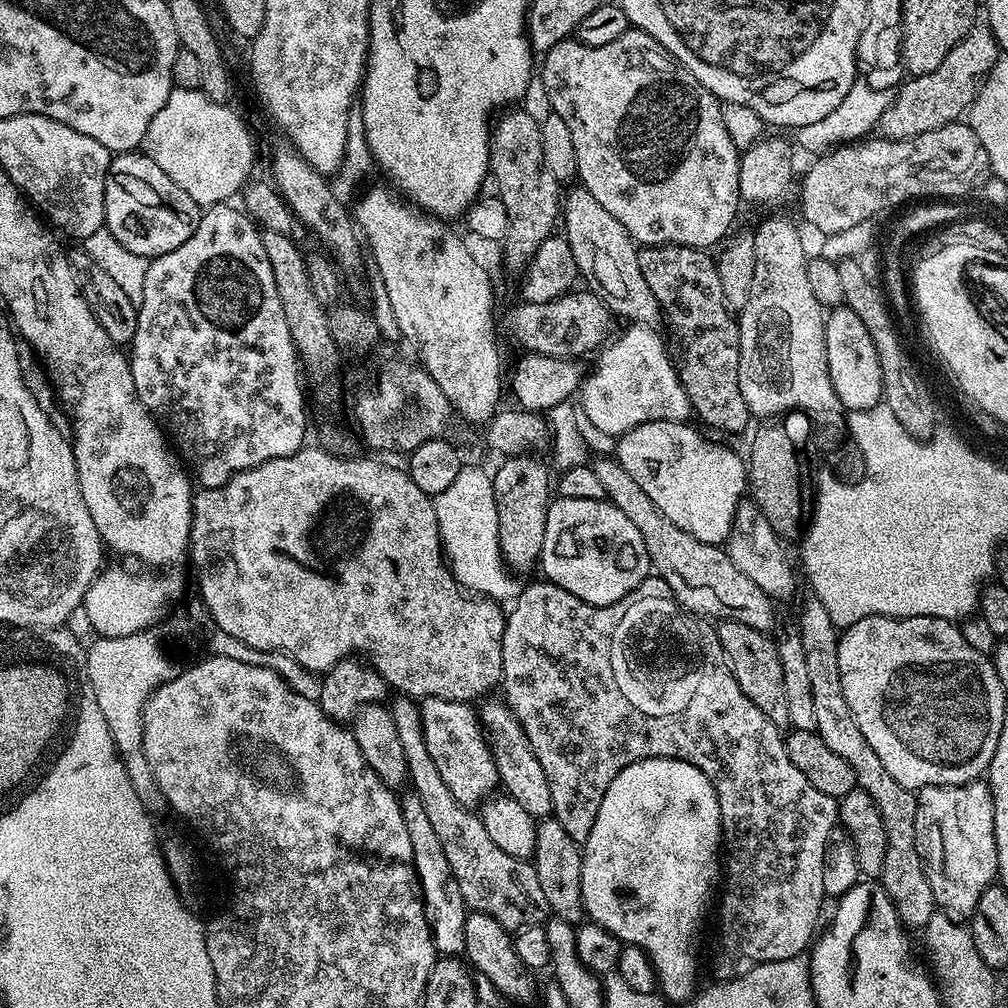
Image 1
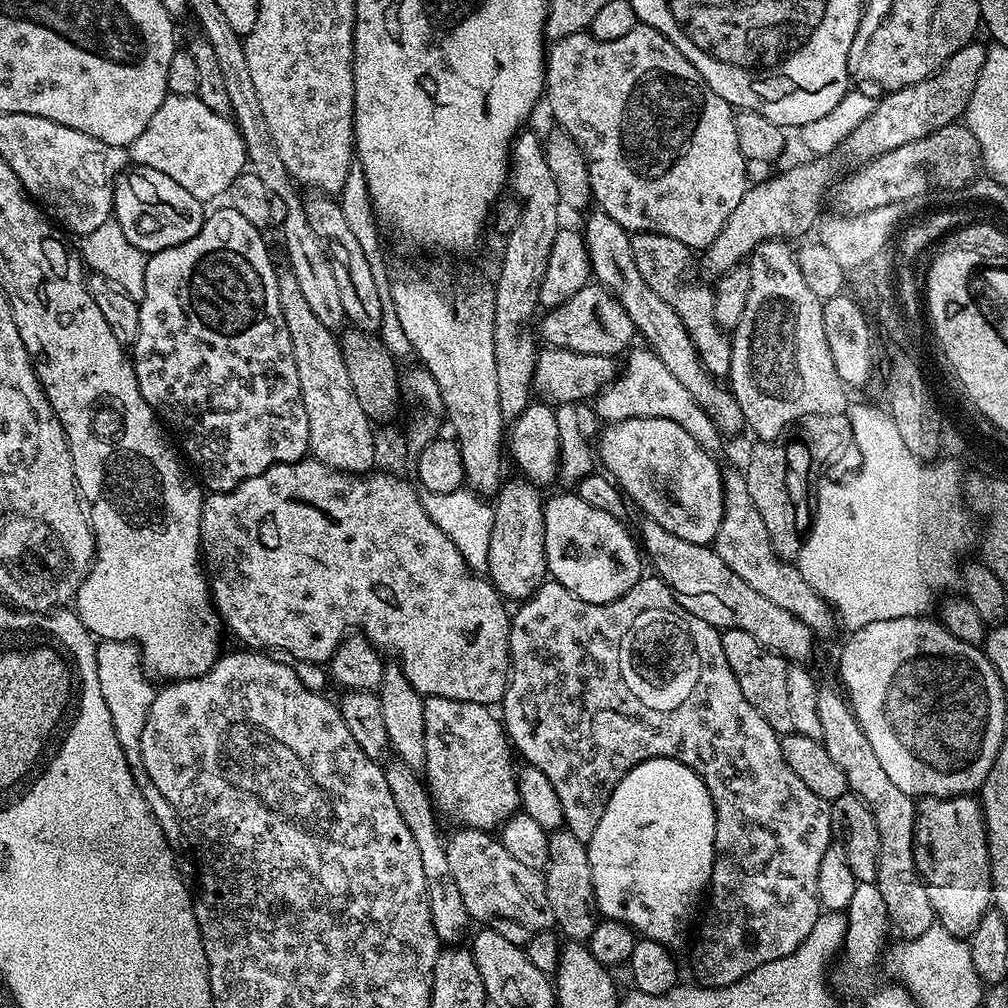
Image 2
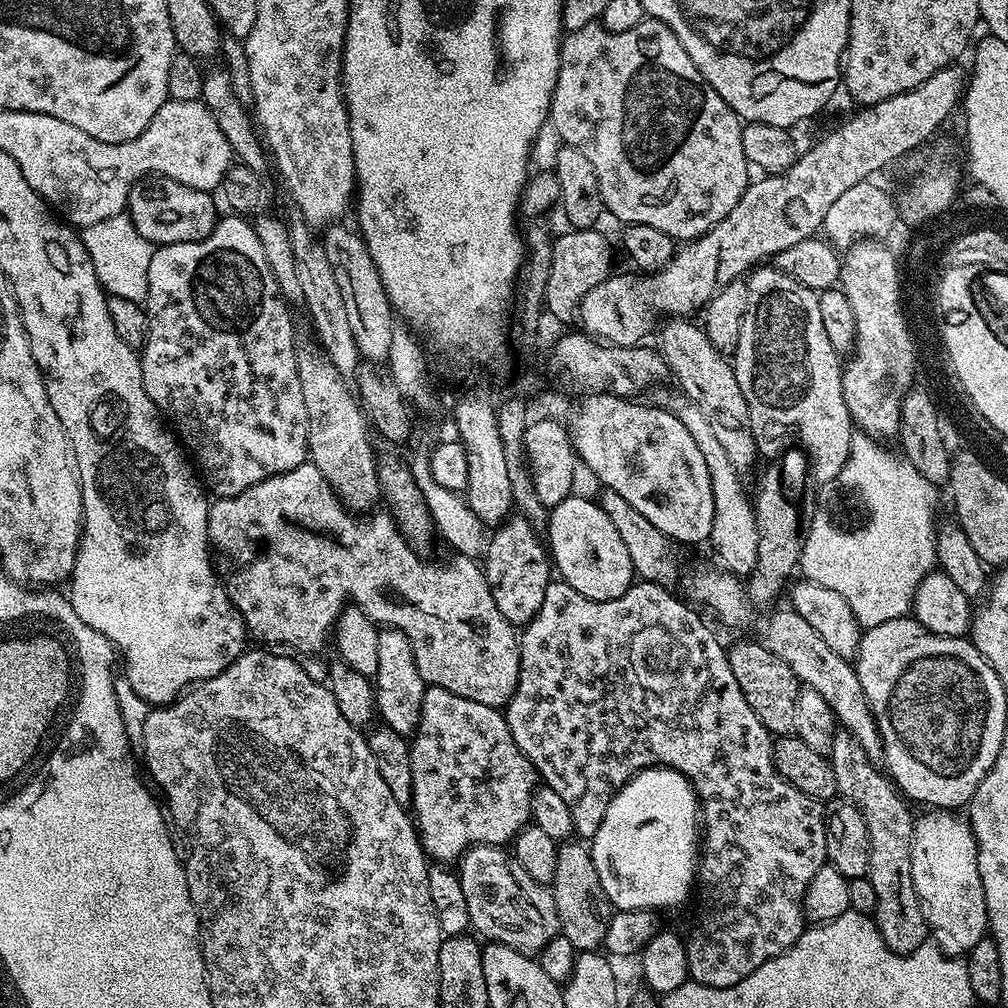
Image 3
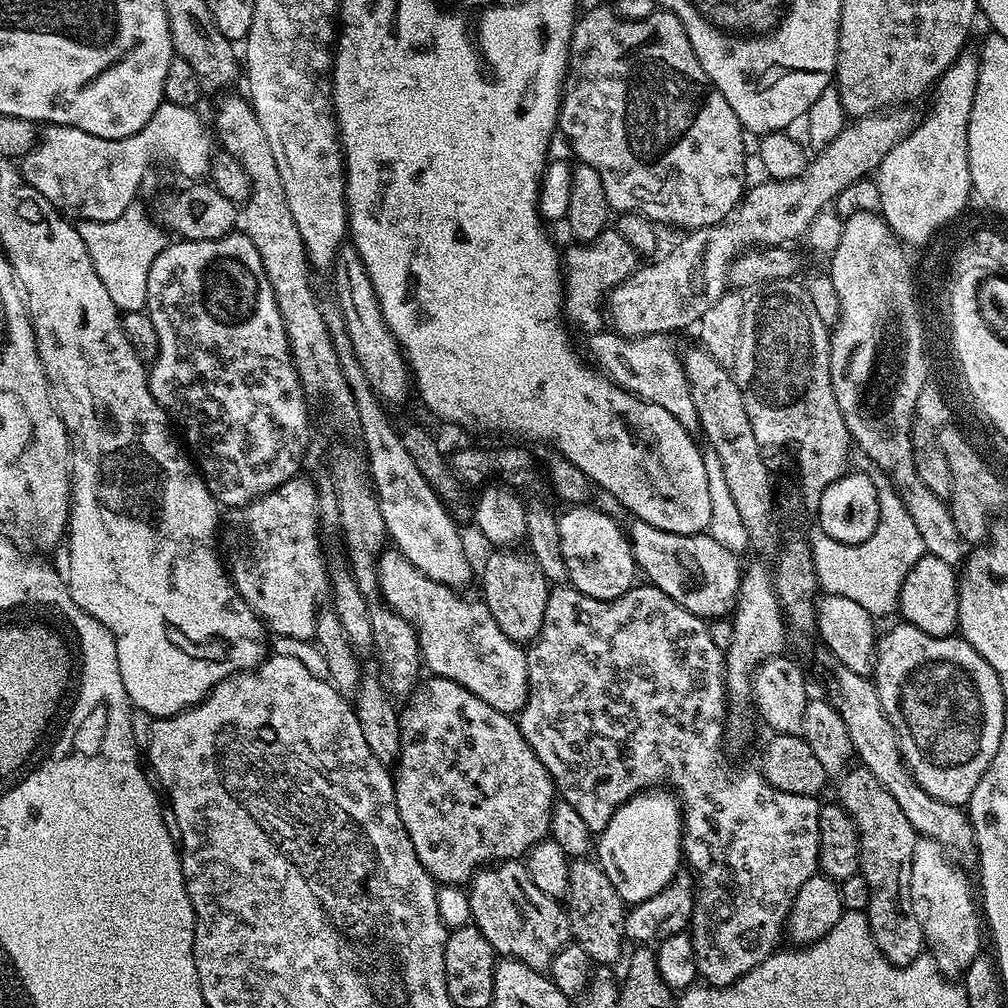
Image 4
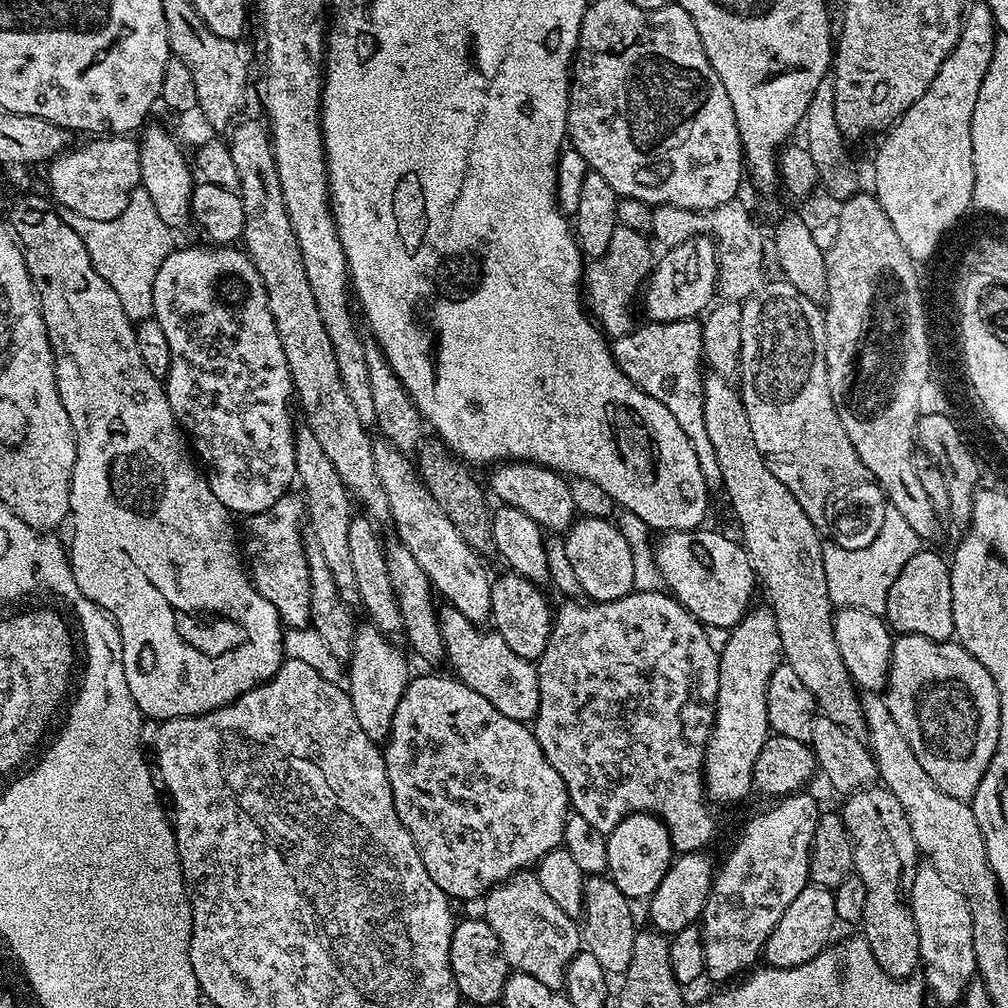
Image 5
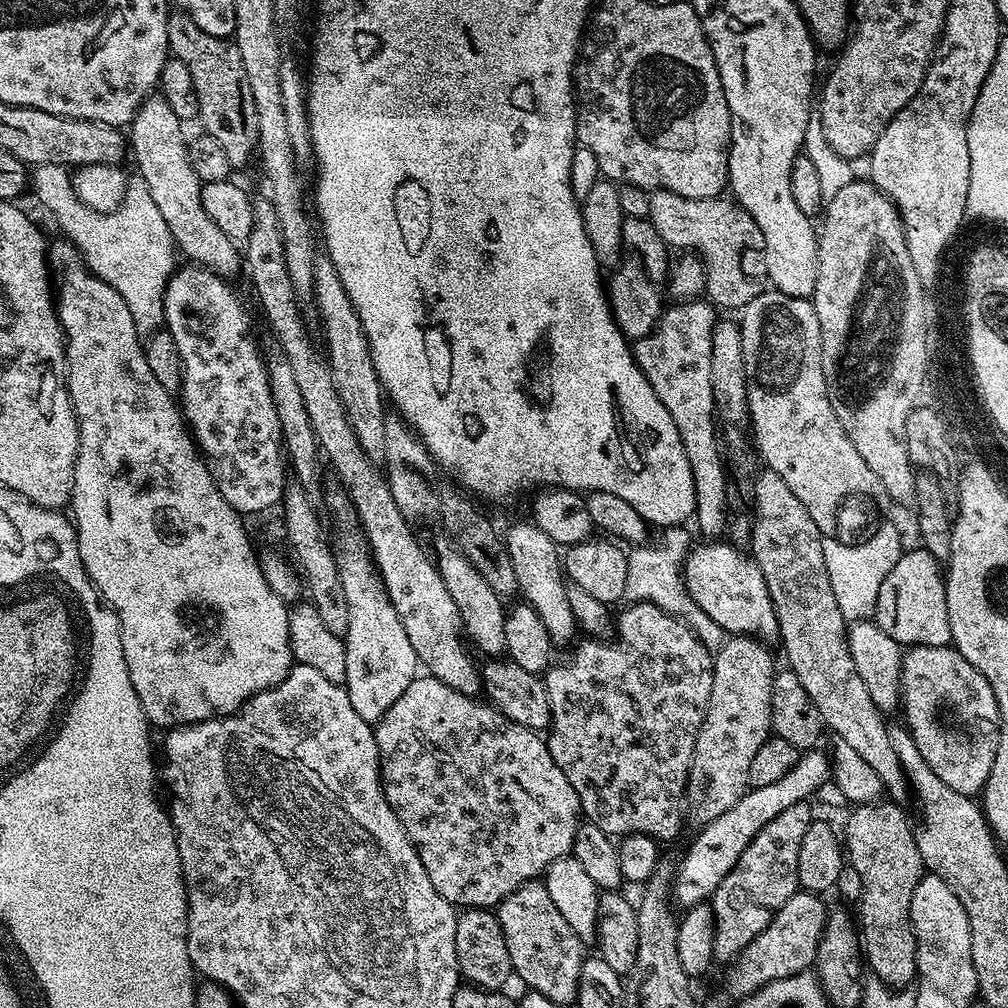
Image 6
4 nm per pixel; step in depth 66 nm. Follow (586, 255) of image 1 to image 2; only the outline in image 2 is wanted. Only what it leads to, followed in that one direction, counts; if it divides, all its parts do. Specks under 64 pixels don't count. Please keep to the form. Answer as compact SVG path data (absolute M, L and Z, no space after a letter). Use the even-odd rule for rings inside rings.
M593 212L588 225L582 228L582 235L584 244L588 247L588 261L595 283L615 296L626 314L630 314L639 339L644 339L641 341L651 347L652 353L666 362L666 370L670 370L670 374L674 374L674 378L678 378L678 382L682 382L682 386L690 390L694 402L698 402L698 406L702 406L702 410L710 414L721 434L745 431L742 406L738 406L731 387L725 386L704 369L694 342L690 342L690 334L686 334L686 326L682 326L682 318L674 314L674 306L670 306L670 302L662 302L662 298L658 298L658 294L654 294L654 290L650 290L650 286L642 282L642 274L638 274L638 265L634 263L634 254L631 253L631 235L628 229L614 222L614 218L610 218L605 212Z

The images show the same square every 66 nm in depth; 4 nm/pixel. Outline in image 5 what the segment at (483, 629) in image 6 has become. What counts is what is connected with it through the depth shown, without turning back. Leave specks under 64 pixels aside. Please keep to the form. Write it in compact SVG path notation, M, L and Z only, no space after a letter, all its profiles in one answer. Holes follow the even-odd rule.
M383 438L373 441L372 453L378 478L389 499L391 523L396 528L397 539L414 555L433 589L442 598L444 596L451 607L472 623L485 623L492 612L492 578L488 576L481 555L473 551L455 529L445 511L426 490L413 461L405 453L398 451L394 444Z

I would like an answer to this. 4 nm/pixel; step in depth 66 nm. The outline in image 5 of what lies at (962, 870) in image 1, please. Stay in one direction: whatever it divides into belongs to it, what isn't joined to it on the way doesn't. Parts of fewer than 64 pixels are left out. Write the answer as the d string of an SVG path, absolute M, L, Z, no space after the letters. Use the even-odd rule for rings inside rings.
M931 866L917 867L916 877L910 893L910 907L914 914L914 922L918 930L918 950L922 965L922 979L927 991L940 1004L959 1005L964 999L964 991L968 983L977 975L974 958L974 930L970 926L970 906L966 906L966 898L954 890L954 886L946 886L942 874Z

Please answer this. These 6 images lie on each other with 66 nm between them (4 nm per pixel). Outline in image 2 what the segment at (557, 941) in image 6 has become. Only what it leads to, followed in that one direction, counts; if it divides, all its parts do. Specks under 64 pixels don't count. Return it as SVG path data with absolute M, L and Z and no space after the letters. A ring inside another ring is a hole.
M463 826L455 831L446 840L446 859L450 861L454 882L458 882L462 902L466 902L469 921L476 923L477 920L477 925L494 930L502 934L502 938L510 938L510 942L521 946L527 945L534 934L549 931L554 921L543 875L530 870L530 866L522 866L492 832Z

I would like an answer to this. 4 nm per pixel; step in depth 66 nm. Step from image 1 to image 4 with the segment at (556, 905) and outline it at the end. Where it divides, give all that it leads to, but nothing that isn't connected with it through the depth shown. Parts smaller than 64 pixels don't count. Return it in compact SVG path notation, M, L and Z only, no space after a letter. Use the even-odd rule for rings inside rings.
M576 858L568 866L568 894L566 897L568 923L572 926L572 940L592 959L593 965L612 966L626 946L624 937L624 900L610 886L610 878L592 858Z

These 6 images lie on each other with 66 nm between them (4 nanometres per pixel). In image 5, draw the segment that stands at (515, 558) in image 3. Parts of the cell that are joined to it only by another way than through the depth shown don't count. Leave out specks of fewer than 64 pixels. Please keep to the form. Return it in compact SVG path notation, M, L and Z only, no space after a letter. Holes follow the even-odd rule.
M508 570L505 573L505 576L496 576L491 581L491 627L500 635L502 642L506 642L506 646L518 654L518 658L535 662L539 660L542 650L546 650L546 642L550 642L554 623L553 605L544 601L544 596L540 593L543 591L537 585L522 578L517 572Z

